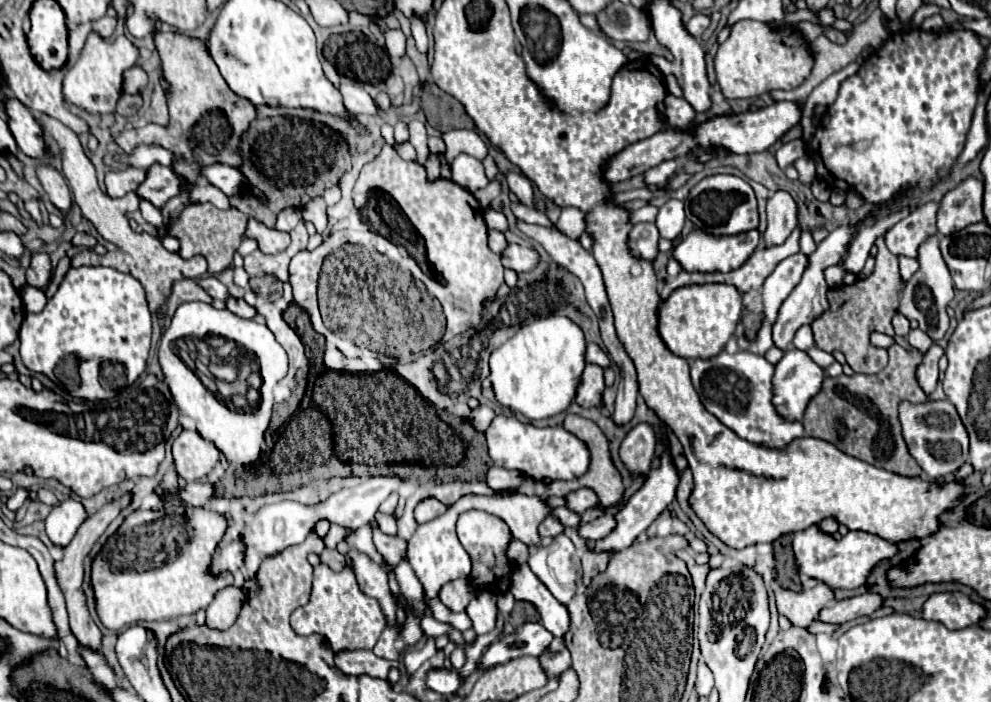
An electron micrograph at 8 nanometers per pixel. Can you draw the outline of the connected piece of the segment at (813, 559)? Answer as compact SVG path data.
M817 526L807 528L803 532L795 534L793 540L797 568L801 574L809 574L821 582L827 582L831 588L859 588L869 578L871 570L881 560L891 560L897 556L899 546L887 540L881 540L879 536L869 536L867 532L849 532L841 540L835 540L833 536L821 536L817 532Z

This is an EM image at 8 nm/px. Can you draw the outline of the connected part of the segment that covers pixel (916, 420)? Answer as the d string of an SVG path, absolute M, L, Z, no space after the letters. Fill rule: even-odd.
M935 400L927 404L901 404L899 420L909 444L911 456L921 464L927 478L949 478L969 460L969 434L963 426L955 406L949 400Z

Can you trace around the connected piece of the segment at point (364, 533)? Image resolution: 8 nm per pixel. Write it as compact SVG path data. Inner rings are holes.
M365 526L365 530L357 530L357 532L347 534L347 536L345 536L345 542L347 542L351 548L365 550L367 556L371 556L375 562L379 562L379 564L383 566L381 556L377 554L377 550L375 550L375 546L373 546L373 540L371 540L371 528L369 528L369 526Z

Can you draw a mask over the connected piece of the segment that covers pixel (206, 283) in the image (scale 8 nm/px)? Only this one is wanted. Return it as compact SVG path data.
M203 276L201 280L197 280L197 284L201 284L213 298L219 298L219 300L223 300L223 302L231 296L229 290L227 290L227 286L221 284L215 276Z

